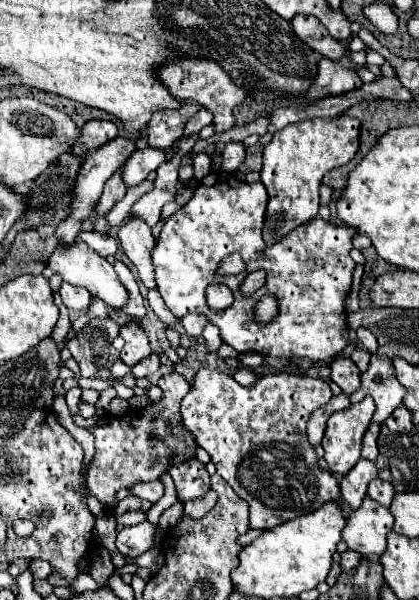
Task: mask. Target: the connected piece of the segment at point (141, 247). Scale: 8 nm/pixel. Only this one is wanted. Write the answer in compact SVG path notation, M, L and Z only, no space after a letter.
M132 214L130 220L120 226L118 240L120 240L124 254L138 268L138 274L140 274L140 280L144 282L144 286L154 288L156 282L154 282L154 268L152 268L150 252L152 252L156 240L152 236L150 226L142 218L136 218Z

